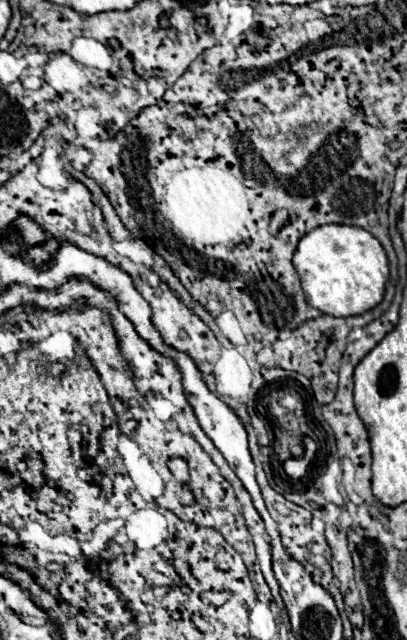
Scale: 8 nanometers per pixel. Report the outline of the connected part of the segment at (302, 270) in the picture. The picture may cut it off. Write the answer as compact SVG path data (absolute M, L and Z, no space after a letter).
M324 224L304 234L292 264L310 306L330 316L354 316L380 304L388 281L388 258L382 244L360 226Z

